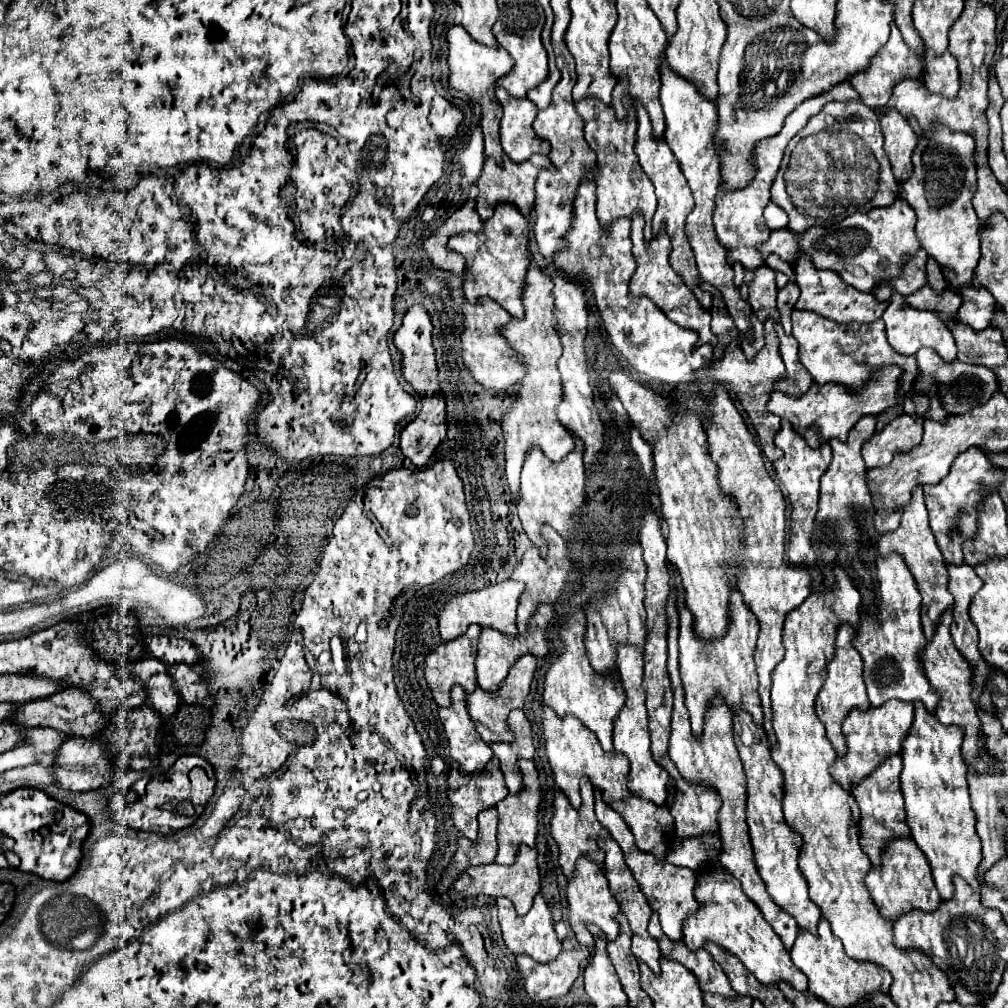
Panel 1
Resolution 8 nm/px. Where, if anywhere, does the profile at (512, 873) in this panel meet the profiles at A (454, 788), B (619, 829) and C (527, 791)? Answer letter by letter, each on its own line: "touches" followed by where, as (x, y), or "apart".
A: apart
B: apart
C: touches (515, 855)

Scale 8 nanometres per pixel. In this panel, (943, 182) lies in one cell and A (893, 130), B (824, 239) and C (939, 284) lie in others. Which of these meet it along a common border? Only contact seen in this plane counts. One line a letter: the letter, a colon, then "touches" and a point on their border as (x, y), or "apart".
A: touches (911, 162)
B: touches (916, 218)
C: touches (941, 269)

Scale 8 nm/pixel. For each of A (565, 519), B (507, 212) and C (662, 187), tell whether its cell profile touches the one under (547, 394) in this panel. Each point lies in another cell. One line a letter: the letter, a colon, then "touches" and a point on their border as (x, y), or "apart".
A: touches (545, 456)
B: touches (522, 290)
C: apart

